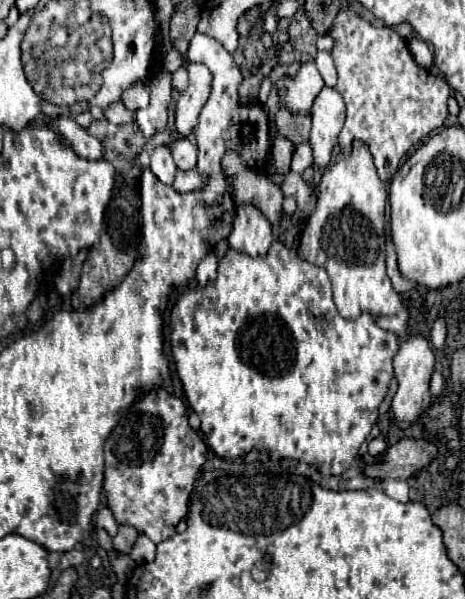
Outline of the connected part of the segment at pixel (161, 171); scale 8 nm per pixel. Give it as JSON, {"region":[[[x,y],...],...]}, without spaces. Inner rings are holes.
{"region":[[[167,144],[163,146],[157,146],[151,154],[151,170],[153,174],[163,182],[163,184],[173,184],[173,178],[175,178],[175,172],[177,172],[177,166],[173,162],[173,156],[171,156],[171,150]]]}

